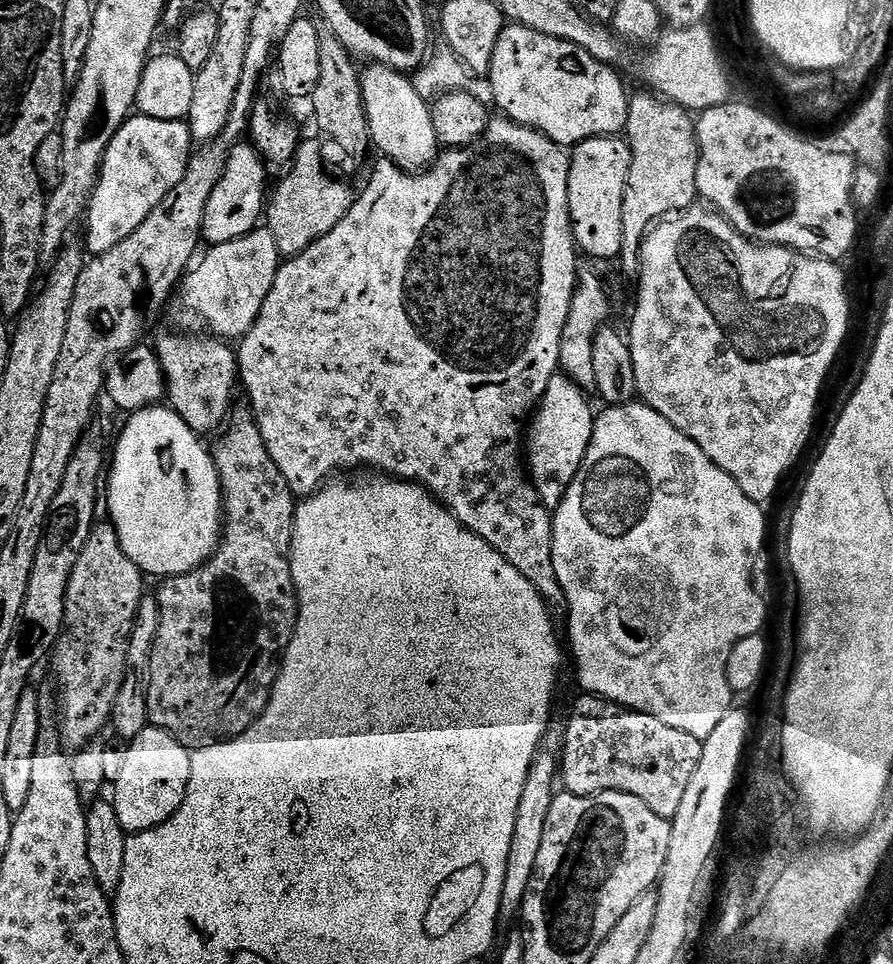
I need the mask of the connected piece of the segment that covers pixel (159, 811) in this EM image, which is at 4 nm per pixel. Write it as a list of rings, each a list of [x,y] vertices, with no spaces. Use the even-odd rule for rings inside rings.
[[[151,726],[142,730],[142,734],[138,734],[138,738],[134,738],[127,745],[127,749],[128,753],[124,759],[122,774],[114,781],[114,788],[116,788],[114,803],[118,822],[122,822],[125,833],[135,834],[164,824],[184,805],[192,773],[192,752],[182,747],[169,732]]]

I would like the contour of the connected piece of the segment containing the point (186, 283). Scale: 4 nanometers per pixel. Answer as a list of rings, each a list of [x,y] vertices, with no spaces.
[[[258,226],[250,234],[238,238],[234,242],[214,244],[207,250],[209,252],[205,256],[203,253],[199,257],[198,263],[185,275],[182,281],[184,304],[198,319],[204,320],[205,326],[208,327],[205,329],[211,335],[225,342],[236,342],[247,336],[248,331],[252,329],[262,310],[262,302],[266,302],[266,294],[270,294],[270,290],[274,286],[276,272],[282,263],[278,242],[267,226]]]

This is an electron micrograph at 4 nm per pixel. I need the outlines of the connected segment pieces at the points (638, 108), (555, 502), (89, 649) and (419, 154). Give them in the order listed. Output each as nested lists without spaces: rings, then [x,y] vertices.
[[[643,90],[628,101],[628,126],[626,139],[632,151],[630,178],[626,182],[626,194],[622,202],[622,250],[618,257],[624,263],[624,272],[635,277],[640,270],[640,247],[644,238],[657,222],[679,214],[695,205],[698,200],[696,179],[700,147],[696,137],[696,120],[678,104],[673,104],[651,91]]]
[[[552,376],[526,432],[528,475],[538,490],[540,503],[549,510],[555,510],[566,498],[590,446],[594,411],[591,402],[584,396],[587,396],[585,389],[579,388],[569,376]]]
[[[100,522],[95,525],[90,534],[90,538],[86,542],[86,546],[82,550],[82,554],[78,558],[78,562],[74,566],[74,574],[70,574],[70,582],[68,583],[68,590],[66,592],[66,614],[64,615],[65,629],[60,633],[59,640],[56,641],[56,647],[54,649],[54,660],[56,656],[56,680],[60,683],[60,712],[58,708],[58,731],[62,737],[63,743],[72,747],[72,750],[79,750],[84,747],[85,744],[93,743],[97,739],[96,736],[103,728],[109,727],[112,719],[112,707],[114,702],[118,698],[118,690],[122,690],[122,682],[124,681],[124,675],[128,669],[128,647],[130,646],[130,638],[132,637],[132,631],[136,625],[136,615],[140,609],[140,603],[143,602],[146,589],[144,589],[144,583],[146,583],[146,577],[141,572],[138,566],[134,566],[134,562],[130,562],[130,558],[126,558],[126,554],[122,550],[122,542],[118,542],[118,534],[111,523]]]
[[[369,63],[360,74],[364,109],[368,115],[368,134],[378,151],[403,172],[419,174],[436,163],[442,145],[432,121],[433,109],[423,100],[403,72],[395,72],[381,64]]]

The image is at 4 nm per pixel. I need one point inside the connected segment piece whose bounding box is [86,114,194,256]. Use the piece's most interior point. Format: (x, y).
(146, 158)

